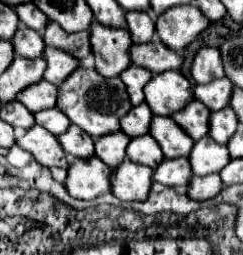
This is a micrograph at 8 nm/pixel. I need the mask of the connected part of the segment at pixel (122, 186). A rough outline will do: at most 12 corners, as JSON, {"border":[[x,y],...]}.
{"border":[[127,159],[111,173],[113,195],[147,201],[153,169]]}

